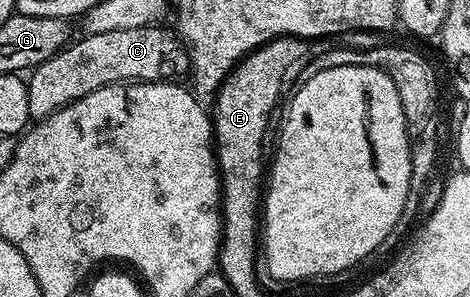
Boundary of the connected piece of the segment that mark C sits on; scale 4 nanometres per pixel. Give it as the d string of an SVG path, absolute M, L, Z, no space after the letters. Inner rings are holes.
M162 27L112 29L112 33L75 38L51 59L29 72L26 88L31 120L44 120L80 97L119 81L157 83L181 80L181 75L185 76L190 69L190 52L173 30L165 31Z

